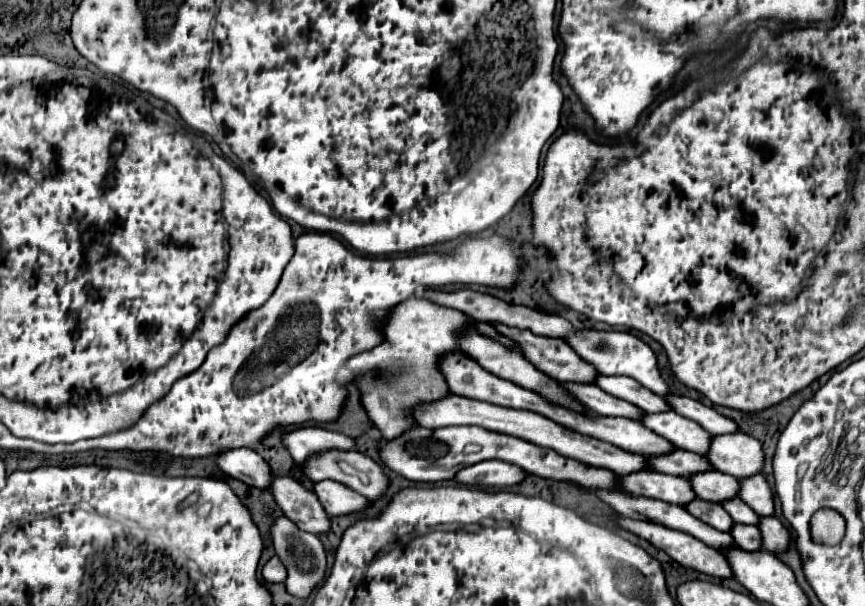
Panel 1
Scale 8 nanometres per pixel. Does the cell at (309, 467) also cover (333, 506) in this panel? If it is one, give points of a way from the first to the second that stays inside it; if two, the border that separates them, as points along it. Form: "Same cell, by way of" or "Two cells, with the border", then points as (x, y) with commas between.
Two cells, with the border (316, 483), (327, 479), (335, 480), (355, 490), (358, 494), (365, 496), (370, 501)

